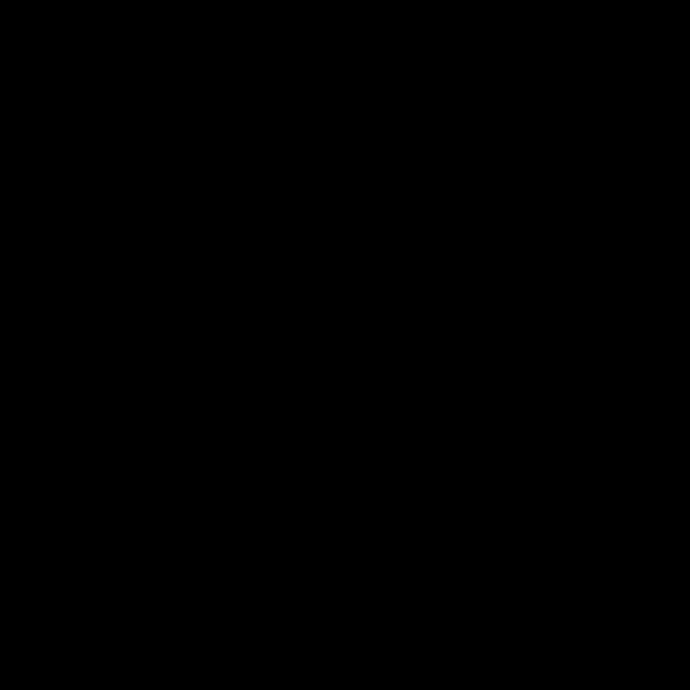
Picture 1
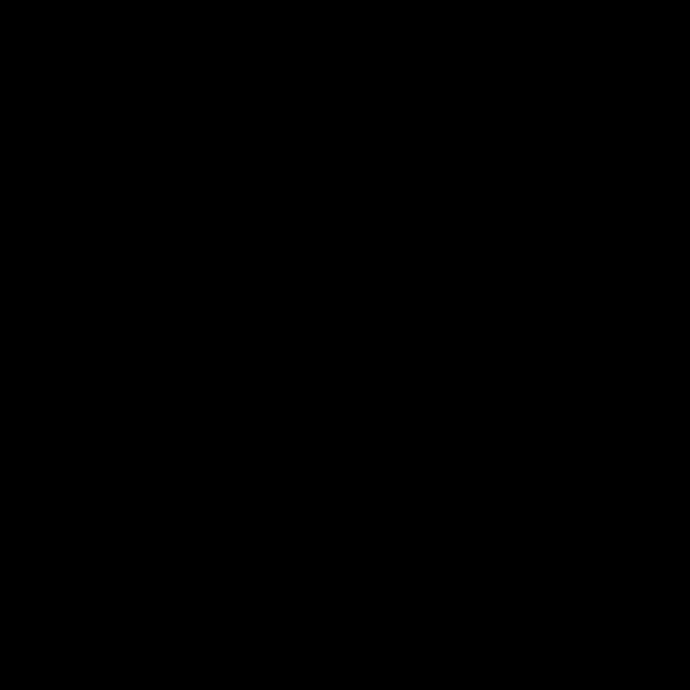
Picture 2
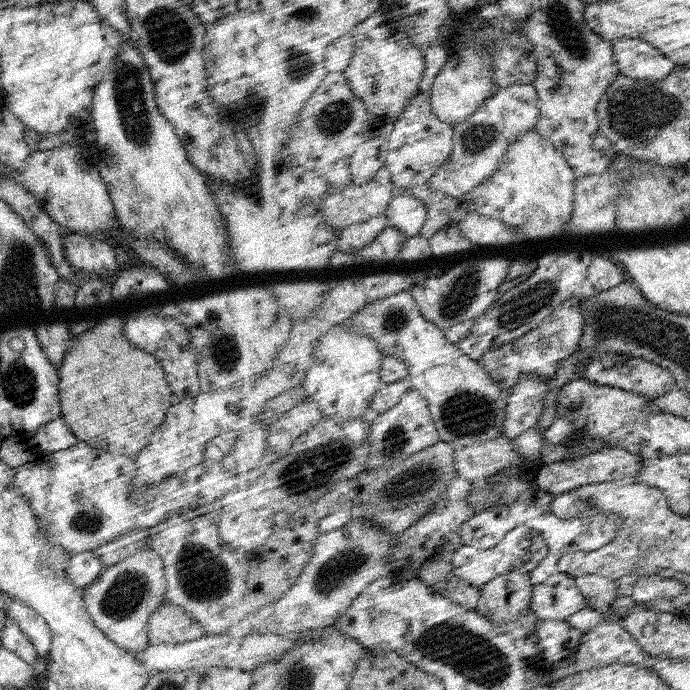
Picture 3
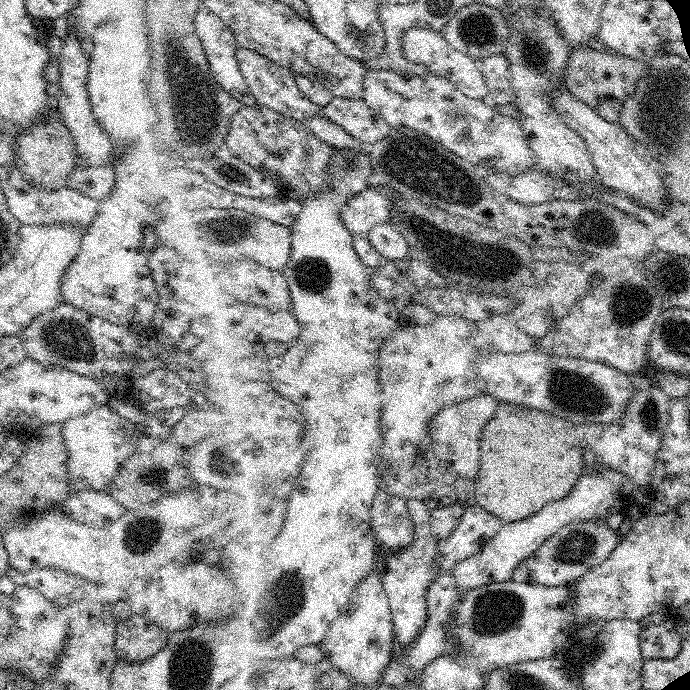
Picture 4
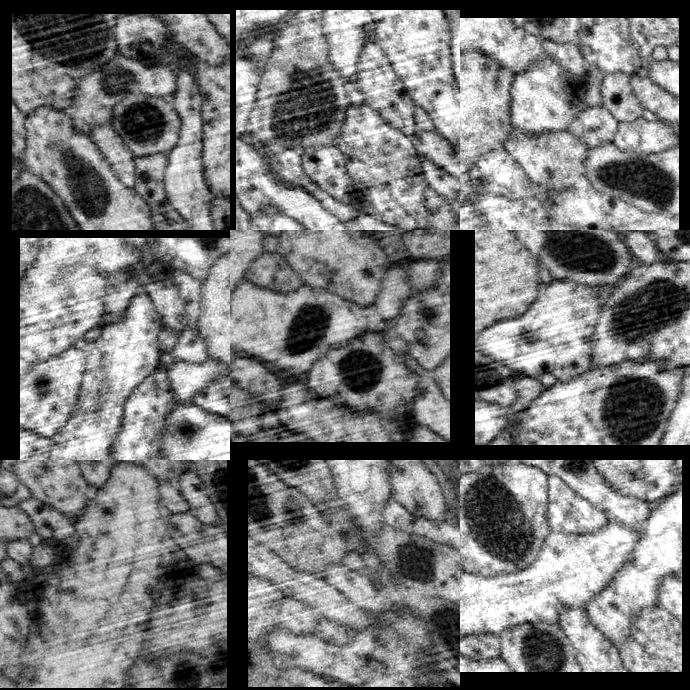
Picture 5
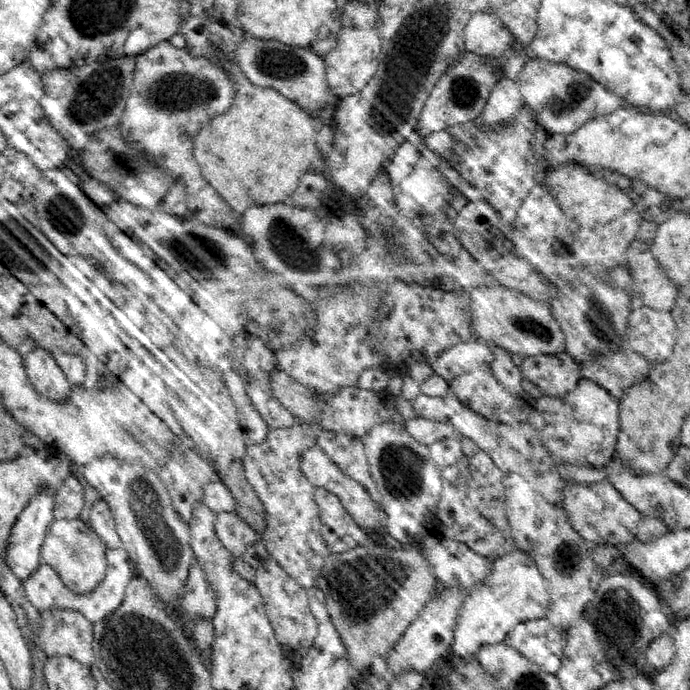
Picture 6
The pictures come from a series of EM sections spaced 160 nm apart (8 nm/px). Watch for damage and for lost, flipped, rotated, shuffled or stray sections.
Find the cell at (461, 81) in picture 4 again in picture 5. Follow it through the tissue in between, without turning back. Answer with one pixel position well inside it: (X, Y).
(122, 158)

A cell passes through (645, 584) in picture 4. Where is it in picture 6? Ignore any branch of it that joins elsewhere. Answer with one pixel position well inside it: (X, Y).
(120, 5)

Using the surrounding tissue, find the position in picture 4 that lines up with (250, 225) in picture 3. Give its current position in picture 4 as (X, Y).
(290, 476)

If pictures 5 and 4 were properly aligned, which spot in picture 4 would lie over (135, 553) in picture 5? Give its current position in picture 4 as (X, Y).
(354, 316)

